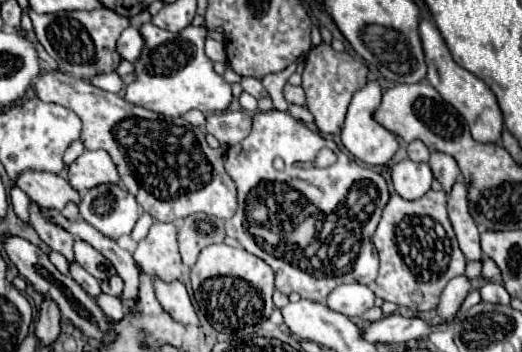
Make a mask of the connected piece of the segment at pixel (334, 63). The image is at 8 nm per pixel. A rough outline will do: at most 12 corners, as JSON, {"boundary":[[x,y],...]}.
{"boundary":[[321,43],[303,91],[323,135],[343,129],[367,65]]}

